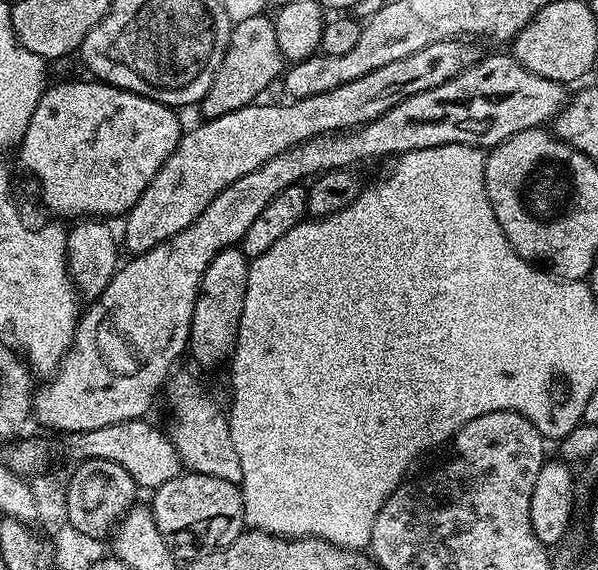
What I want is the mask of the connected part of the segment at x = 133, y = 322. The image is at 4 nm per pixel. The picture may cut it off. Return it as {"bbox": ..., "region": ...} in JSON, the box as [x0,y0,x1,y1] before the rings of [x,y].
{"bbox":[31,53,567,435],"region":[[[493,53],[482,56],[480,61],[468,67],[442,86],[432,87],[419,95],[403,99],[391,111],[379,115],[379,119],[359,125],[352,131],[324,133],[310,141],[299,143],[275,159],[263,163],[255,171],[243,175],[243,179],[235,179],[231,187],[219,191],[211,203],[189,224],[179,235],[151,251],[130,256],[129,262],[122,264],[117,273],[107,283],[100,297],[92,302],[89,310],[80,314],[77,330],[73,336],[73,345],[61,359],[59,368],[48,378],[49,381],[41,390],[31,397],[31,413],[45,425],[54,425],[62,429],[65,435],[70,433],[86,433],[99,427],[111,427],[111,423],[123,423],[136,417],[144,418],[145,413],[153,405],[157,392],[170,380],[177,360],[189,347],[189,328],[197,302],[197,292],[201,286],[201,276],[207,271],[211,259],[224,249],[236,246],[247,235],[247,227],[259,216],[259,211],[283,191],[283,187],[291,187],[308,182],[310,179],[332,169],[348,169],[357,167],[360,161],[369,161],[372,157],[396,158],[402,153],[410,153],[416,149],[430,149],[440,145],[475,145],[478,147],[496,147],[511,139],[519,131],[527,131],[552,122],[567,104],[566,86],[559,81],[543,79],[531,71],[527,71],[517,58],[505,53]]]}

